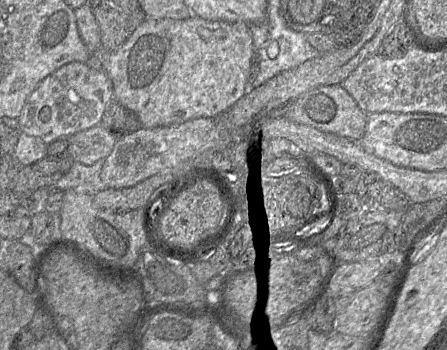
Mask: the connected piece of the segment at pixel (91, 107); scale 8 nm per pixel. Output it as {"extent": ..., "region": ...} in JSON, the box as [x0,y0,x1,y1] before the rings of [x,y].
{"extent":[18,62,113,145],"region":[[[70,62],[43,79],[29,95],[18,117],[19,131],[39,137],[47,145],[60,138],[69,138],[78,132],[100,125],[106,106],[113,97],[113,85],[106,71],[92,69],[86,63]]]}

